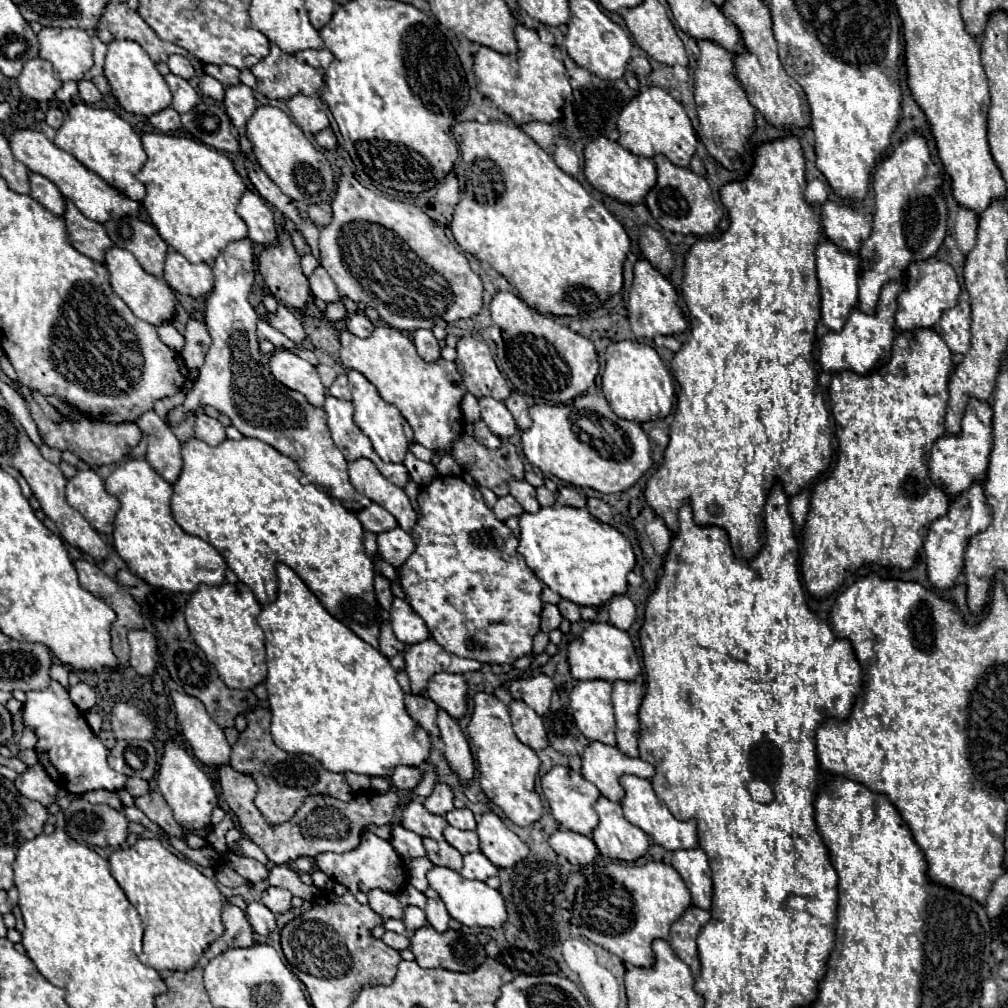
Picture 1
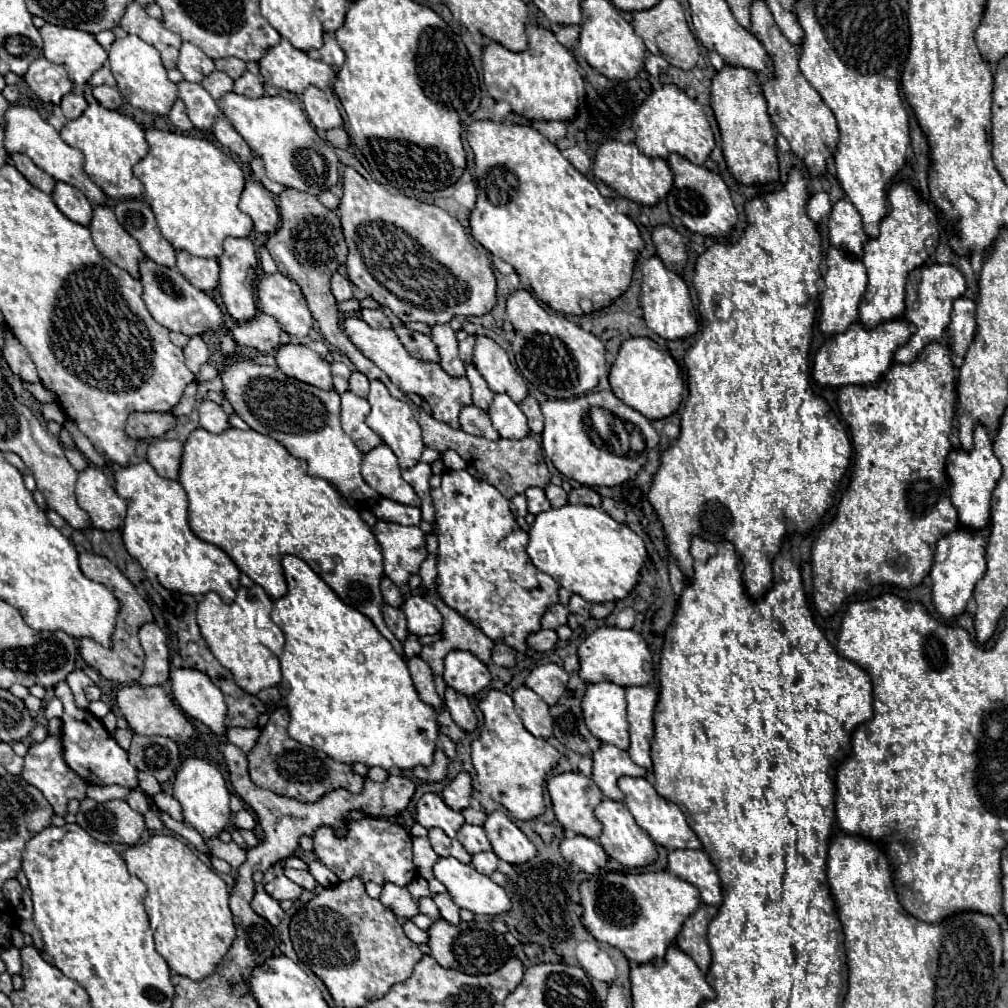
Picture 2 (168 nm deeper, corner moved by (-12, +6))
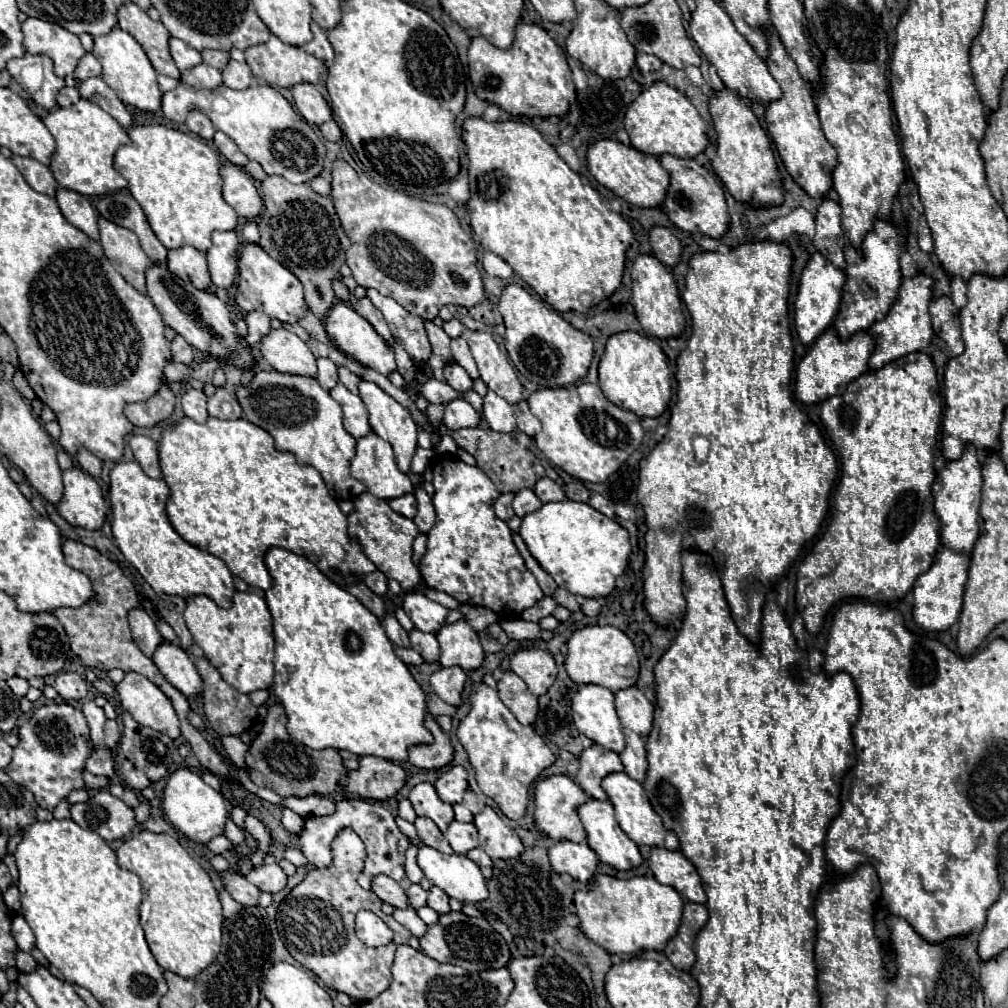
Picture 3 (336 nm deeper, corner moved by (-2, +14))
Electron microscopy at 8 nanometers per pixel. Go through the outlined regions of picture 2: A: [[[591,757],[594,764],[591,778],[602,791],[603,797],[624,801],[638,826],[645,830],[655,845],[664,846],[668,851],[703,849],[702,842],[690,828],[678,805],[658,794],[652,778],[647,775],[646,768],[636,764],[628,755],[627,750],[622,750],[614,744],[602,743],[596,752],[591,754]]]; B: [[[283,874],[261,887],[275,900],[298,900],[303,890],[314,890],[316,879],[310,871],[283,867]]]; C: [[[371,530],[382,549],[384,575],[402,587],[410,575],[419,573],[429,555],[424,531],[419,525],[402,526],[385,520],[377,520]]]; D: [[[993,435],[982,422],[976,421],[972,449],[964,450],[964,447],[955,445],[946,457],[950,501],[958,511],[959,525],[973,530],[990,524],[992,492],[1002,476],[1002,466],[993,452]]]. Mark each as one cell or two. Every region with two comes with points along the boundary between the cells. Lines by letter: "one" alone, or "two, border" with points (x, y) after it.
A: two, border (647, 776), (623, 775), (617, 781), (624, 800)
B: two, border (283, 872), (293, 881), (303, 889)
C: one
D: one

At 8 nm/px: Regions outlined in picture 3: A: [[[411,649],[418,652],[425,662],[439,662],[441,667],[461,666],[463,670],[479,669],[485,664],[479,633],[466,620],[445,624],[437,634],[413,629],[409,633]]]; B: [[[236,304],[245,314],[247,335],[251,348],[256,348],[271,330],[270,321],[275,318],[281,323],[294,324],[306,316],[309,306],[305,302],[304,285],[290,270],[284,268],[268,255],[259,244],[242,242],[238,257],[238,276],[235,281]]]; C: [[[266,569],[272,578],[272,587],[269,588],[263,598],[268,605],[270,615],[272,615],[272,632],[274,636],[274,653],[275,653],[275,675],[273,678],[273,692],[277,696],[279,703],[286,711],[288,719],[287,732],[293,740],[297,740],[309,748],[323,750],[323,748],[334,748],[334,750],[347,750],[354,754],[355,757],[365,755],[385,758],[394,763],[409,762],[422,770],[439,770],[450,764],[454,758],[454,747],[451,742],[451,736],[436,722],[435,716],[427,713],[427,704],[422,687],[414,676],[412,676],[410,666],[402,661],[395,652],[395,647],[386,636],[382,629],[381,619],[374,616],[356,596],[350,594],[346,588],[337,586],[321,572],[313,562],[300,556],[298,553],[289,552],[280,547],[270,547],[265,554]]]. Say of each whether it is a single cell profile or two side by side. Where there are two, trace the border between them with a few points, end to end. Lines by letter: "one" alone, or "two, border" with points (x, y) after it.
A: two, border (435, 634), (441, 651), (438, 658), (439, 661)
B: two, border (245, 314), (249, 311), (259, 310), (270, 319)
C: two, border (426, 712), (423, 725), (433, 740), (411, 745), (407, 749), (407, 760)

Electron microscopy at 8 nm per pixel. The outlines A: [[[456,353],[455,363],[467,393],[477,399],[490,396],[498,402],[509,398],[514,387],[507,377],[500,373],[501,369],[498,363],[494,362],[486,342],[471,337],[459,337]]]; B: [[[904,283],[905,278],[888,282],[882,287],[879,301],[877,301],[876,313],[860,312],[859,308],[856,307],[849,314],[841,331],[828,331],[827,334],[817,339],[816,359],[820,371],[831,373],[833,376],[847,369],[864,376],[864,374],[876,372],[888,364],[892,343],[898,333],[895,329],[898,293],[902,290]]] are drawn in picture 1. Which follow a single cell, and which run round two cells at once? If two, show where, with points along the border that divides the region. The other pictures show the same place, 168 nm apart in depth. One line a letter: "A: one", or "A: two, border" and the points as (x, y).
A: one
B: one

